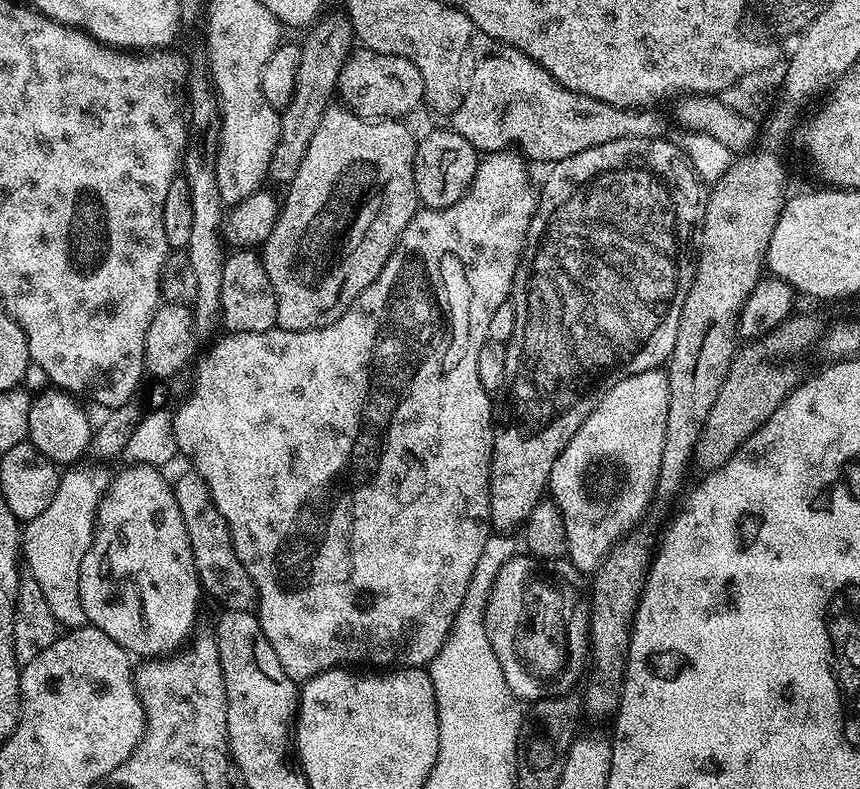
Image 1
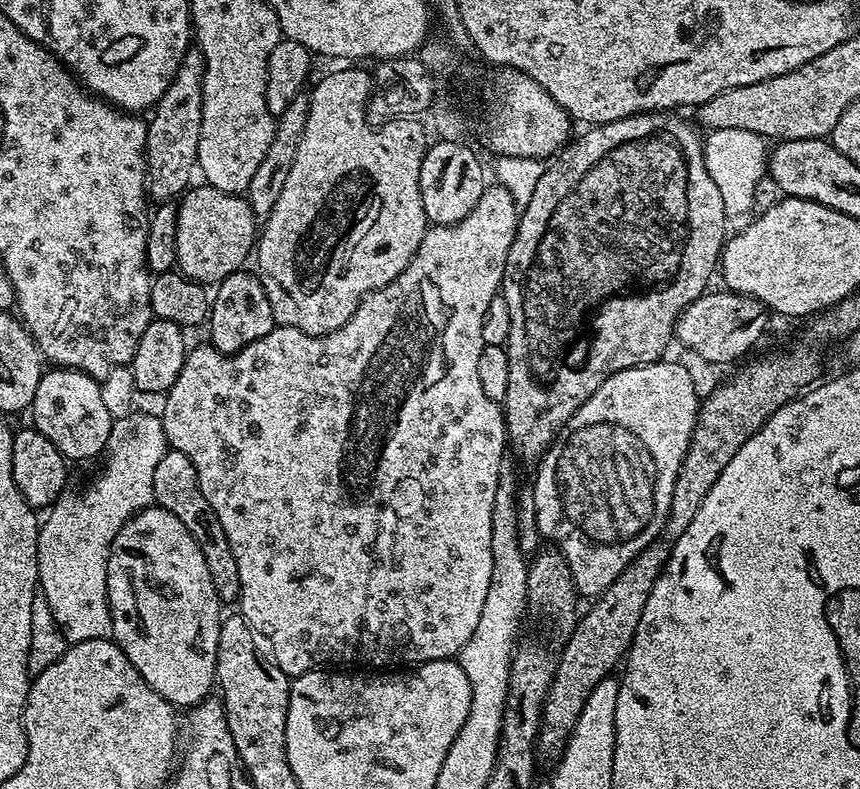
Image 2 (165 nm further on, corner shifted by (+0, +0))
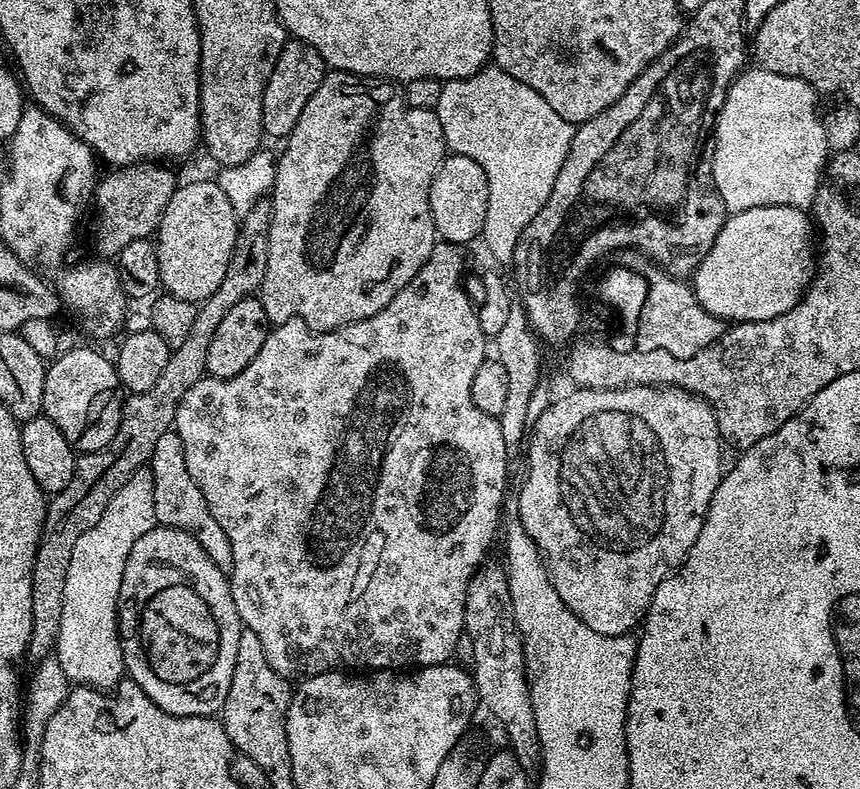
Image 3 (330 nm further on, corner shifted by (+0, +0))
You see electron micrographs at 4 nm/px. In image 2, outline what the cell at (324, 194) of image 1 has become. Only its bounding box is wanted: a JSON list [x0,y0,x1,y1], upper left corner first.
[254,66,430,336]

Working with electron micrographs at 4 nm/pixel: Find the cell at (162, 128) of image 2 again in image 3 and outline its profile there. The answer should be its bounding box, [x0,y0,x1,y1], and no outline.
[96,162,178,258]

